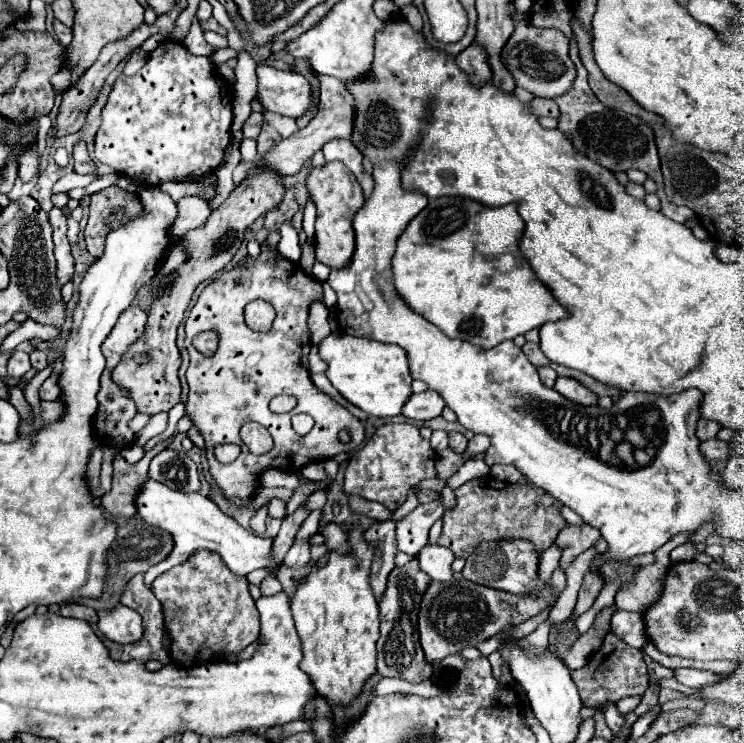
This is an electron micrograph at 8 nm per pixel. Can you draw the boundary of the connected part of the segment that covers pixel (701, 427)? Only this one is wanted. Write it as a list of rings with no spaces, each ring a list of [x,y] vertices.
[[[700,418],[698,428],[696,428],[696,436],[698,436],[698,440],[710,440],[710,438],[714,438],[714,436],[720,432],[720,428],[722,428],[722,426],[720,426],[718,422]]]

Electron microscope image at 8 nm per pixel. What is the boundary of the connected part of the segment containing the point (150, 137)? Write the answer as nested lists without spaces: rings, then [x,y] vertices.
[[[164,40],[154,52],[148,54],[148,62],[144,64],[144,68],[134,74],[134,76],[120,76],[114,86],[112,86],[112,92],[108,96],[108,102],[106,106],[102,108],[102,126],[98,128],[98,134],[96,134],[96,158],[110,166],[116,174],[120,176],[126,176],[126,178],[132,178],[134,182],[138,184],[150,184],[150,186],[156,186],[160,182],[168,182],[168,180],[174,180],[174,182],[186,182],[186,180],[196,180],[200,176],[204,176],[206,172],[210,172],[210,168],[218,168],[222,158],[224,158],[224,152],[232,140],[232,132],[230,132],[230,126],[232,126],[232,98],[228,94],[228,88],[224,84],[224,80],[220,78],[218,74],[218,68],[210,62],[208,56],[194,56],[186,50],[184,44],[180,42],[174,42],[174,40]]]

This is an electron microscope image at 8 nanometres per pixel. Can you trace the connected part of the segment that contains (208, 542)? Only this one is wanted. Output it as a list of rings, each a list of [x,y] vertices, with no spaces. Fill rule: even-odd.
[[[146,478],[146,482],[140,486],[140,490],[134,496],[134,506],[142,520],[146,520],[150,526],[162,528],[174,540],[174,548],[172,548],[170,556],[166,556],[166,560],[158,562],[156,566],[152,566],[146,572],[148,588],[156,576],[160,576],[162,572],[170,570],[172,566],[184,562],[188,558],[188,554],[194,550],[210,550],[210,552],[220,554],[224,558],[226,566],[234,574],[240,574],[240,576],[246,576],[256,568],[270,568],[270,572],[274,572],[278,568],[278,564],[274,560],[270,560],[270,546],[272,546],[270,538],[260,538],[260,536],[248,532],[232,516],[224,514],[210,498],[206,498],[202,494],[174,492],[174,490],[166,488],[164,484],[158,484],[156,480]]]

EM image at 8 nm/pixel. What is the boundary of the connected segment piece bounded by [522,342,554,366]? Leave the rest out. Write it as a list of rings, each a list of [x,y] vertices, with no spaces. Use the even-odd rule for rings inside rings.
[[[526,342],[526,344],[522,346],[522,350],[524,350],[524,354],[528,356],[528,360],[530,360],[534,366],[554,366],[550,360],[546,360],[546,356],[542,354],[542,350],[540,350],[538,344]]]

